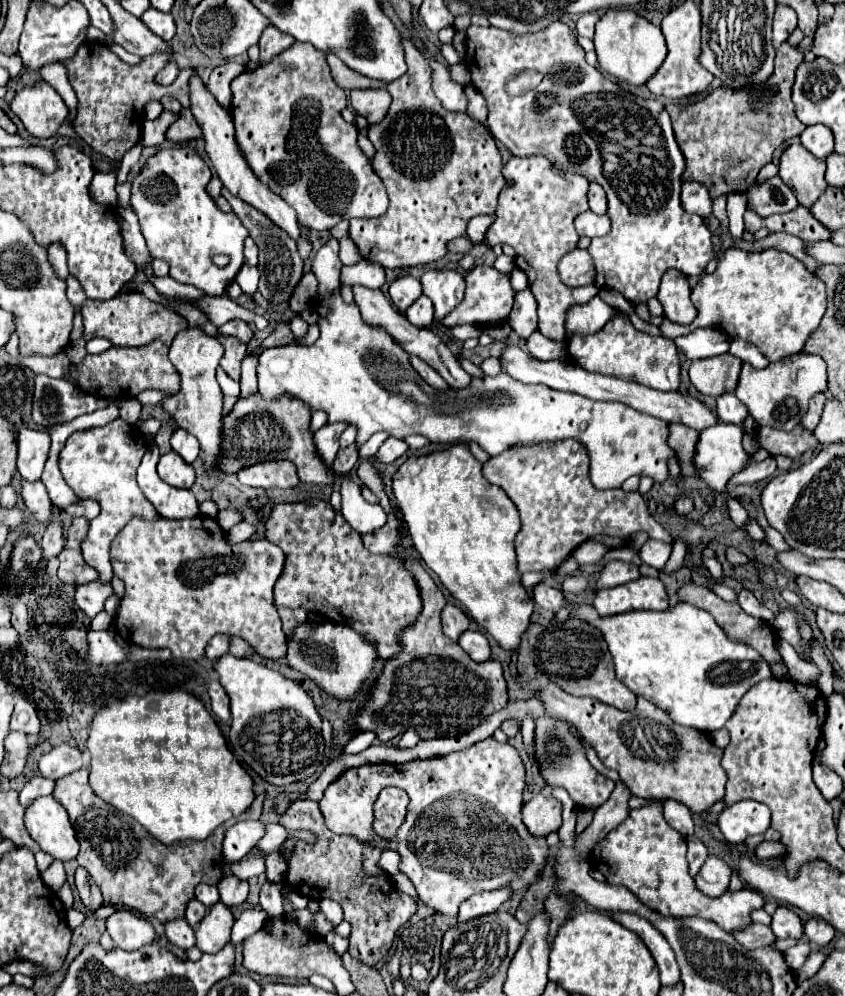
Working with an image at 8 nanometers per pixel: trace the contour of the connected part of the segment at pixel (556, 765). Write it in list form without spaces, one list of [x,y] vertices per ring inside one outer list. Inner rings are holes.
[[[538,718],[536,722],[536,760],[540,764],[540,774],[546,786],[562,786],[568,790],[572,800],[578,806],[600,806],[615,788],[615,782],[602,776],[592,764],[586,760],[584,748],[580,742],[568,732],[568,724],[552,718]]]

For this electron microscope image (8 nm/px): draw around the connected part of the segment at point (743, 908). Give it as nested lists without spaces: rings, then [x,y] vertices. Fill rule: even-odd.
[[[660,802],[632,809],[626,820],[595,846],[590,862],[606,876],[610,884],[626,886],[646,906],[658,910],[660,914],[702,916],[716,922],[726,932],[744,928],[750,922],[750,910],[764,906],[762,894],[750,888],[726,892],[720,898],[708,898],[696,890],[694,880],[688,874],[686,840],[680,832],[666,824]]]

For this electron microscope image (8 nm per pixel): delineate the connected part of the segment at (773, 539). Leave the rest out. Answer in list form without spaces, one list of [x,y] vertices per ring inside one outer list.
[[[768,526],[768,528],[764,528],[764,534],[766,534],[766,544],[772,546],[776,552],[788,550],[788,544],[784,544],[784,538],[782,538],[782,534],[778,530]]]

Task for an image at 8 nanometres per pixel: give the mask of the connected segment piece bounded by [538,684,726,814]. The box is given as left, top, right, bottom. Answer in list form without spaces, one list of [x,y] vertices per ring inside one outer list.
[[[556,684],[540,690],[538,698],[546,706],[548,716],[564,718],[580,730],[580,734],[598,752],[602,764],[616,770],[634,796],[660,802],[676,800],[698,814],[710,810],[724,798],[726,772],[720,766],[724,750],[714,746],[706,732],[672,722],[666,712],[646,698],[638,698],[632,712],[606,706],[592,698],[570,696],[556,688]]]

